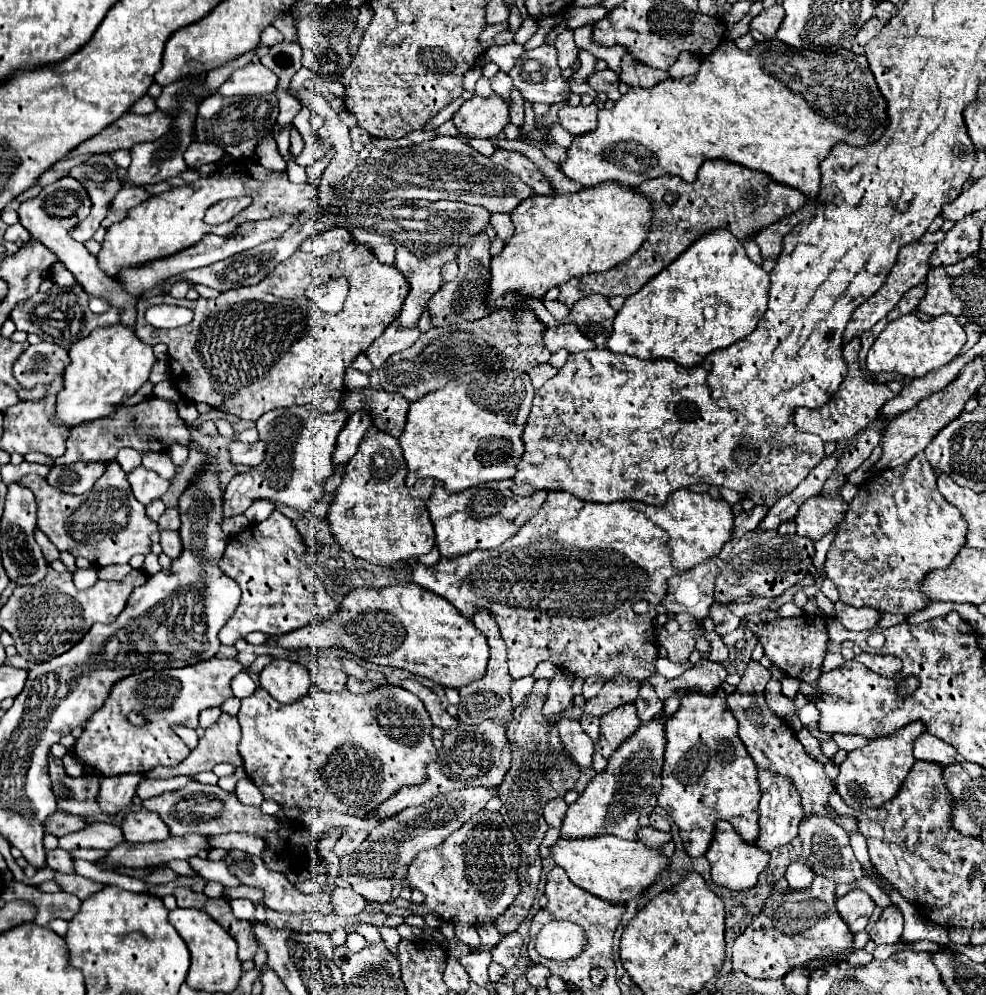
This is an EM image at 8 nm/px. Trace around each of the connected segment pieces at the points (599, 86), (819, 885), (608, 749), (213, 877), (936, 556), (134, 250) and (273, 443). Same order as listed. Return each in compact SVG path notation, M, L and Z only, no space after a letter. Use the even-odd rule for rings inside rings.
M605 69L601 73L593 73L591 79L589 79L589 85L595 91L607 93L611 101L619 101L619 97L621 97L621 93L619 93L619 79L617 79L617 75L611 69Z
M817 875L809 889L801 891L773 891L767 897L767 903L759 917L735 939L731 949L731 963L735 971L743 971L755 979L783 979L793 967L809 967L813 961L847 961L847 951L853 949L853 933L847 923L843 923L837 907L835 907L835 883L831 879Z
M621 705L615 711L609 711L601 717L601 739L595 751L609 759L613 751L619 749L619 745L639 729L639 725L641 721L637 717L635 705Z
M193 857L193 859L189 859L189 865L197 873L201 873L207 881L219 881L219 883L225 883L225 887L239 887L239 885L243 885L243 883L239 883L239 879L235 879L235 875L231 875L227 863L223 863L223 861L210 861Z
M919 453L905 465L880 472L868 482L867 491L859 491L859 495L851 501L825 559L825 573L837 585L843 603L899 615L913 615L931 603L931 599L919 591L921 581L931 571L949 567L955 553L959 553L965 545L967 535L965 519L943 499L937 491L935 479L935 471L925 459L925 453Z
M263 167L255 173L237 173L237 175L221 175L221 171L197 179L189 187L175 187L173 191L161 193L155 199L149 199L147 203L141 203L133 209L129 209L129 217L121 223L115 223L107 229L105 241L101 245L101 251L97 253L99 267L115 279L115 271L123 271L123 267L141 267L143 263L151 263L155 259L163 259L167 255L175 255L195 243L201 241L205 233L219 233L219 235L233 235L233 229L239 227L241 223L254 222L270 217L277 217L283 213L301 213L313 207L315 203L317 189L311 183L301 183L295 185L287 179L287 175L275 175ZM241 195L251 195L253 201L251 205L237 214L235 219L227 223L215 225L205 225L203 215L205 211L231 197L241 197Z
M287 407L267 411L255 421L259 441L265 443L265 459L249 473L235 475L225 491L223 517L241 515L255 497L277 499L301 513L309 511L323 495L323 483L333 475L331 455L337 435L347 423L349 413L337 409L333 413L317 413L307 407Z

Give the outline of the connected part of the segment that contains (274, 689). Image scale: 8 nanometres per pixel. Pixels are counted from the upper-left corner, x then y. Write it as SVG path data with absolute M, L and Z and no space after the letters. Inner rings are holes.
M273 659L259 673L259 687L265 689L279 703L299 701L313 685L313 675L299 663Z

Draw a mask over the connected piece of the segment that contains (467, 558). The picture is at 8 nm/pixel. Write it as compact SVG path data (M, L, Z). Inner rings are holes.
M679 489L675 493L669 495L667 503L663 507L651 507L651 505L643 505L639 501L619 501L619 503L587 503L581 499L575 499L573 495L565 493L565 491L549 491L543 509L539 509L539 513L527 521L525 527L521 527L521 531L507 539L503 545L499 545L497 549L491 551L471 551L467 555L455 557L455 559L441 559L435 567L425 567L421 563L415 563L415 571L411 575L411 581L445 597L449 603L453 603L463 617L471 619L475 615L475 611L479 609L489 609L491 615L495 617L501 637L507 643L507 665L509 665L509 675L511 679L521 679L527 677L535 671L535 667L541 661L551 661L553 665L557 665L559 669L571 671L575 677L579 679L587 679L587 677L603 677L605 683L611 677L617 677L621 673L629 673L629 669L637 669L643 671L643 681L647 679L647 675L655 673L655 661L659 657L659 645L655 643L655 629L653 629L653 619L655 619L655 607L663 601L665 593L667 593L667 579L673 575L679 575L683 571L689 571L695 563L703 563L709 561L711 557L715 557L723 545L731 539L731 531L733 531L733 513L731 507L721 499L715 501L711 499L709 493L701 495L701 493L693 493L689 489ZM635 601L647 601L649 603L649 611L639 615L635 611L629 611L629 605Z

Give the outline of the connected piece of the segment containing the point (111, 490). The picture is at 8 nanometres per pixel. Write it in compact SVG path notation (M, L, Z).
M109 461L105 475L89 493L83 495L55 491L39 475L25 475L17 483L33 491L37 501L37 527L59 551L67 551L73 557L85 557L97 567L127 563L137 553L151 553L149 535L157 531L157 525L149 521L145 507L135 499L127 475L117 465L117 461Z

